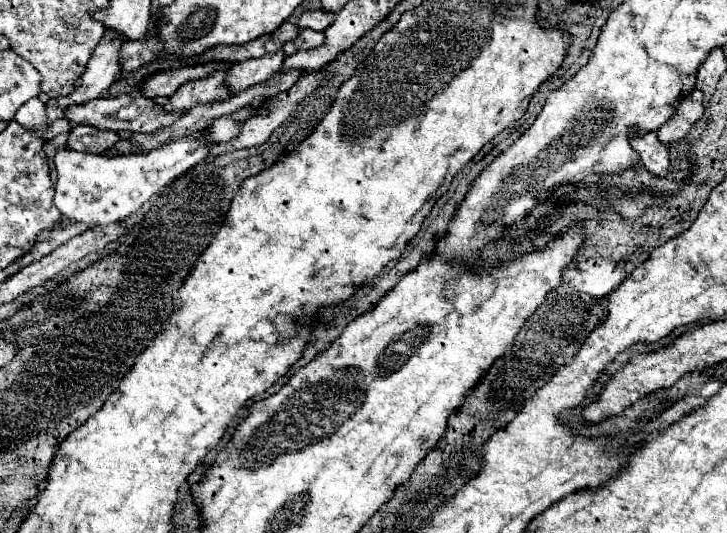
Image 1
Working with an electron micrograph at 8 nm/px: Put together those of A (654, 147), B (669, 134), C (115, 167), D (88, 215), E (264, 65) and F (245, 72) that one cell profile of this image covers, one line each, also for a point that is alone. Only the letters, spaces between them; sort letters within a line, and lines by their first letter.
A
B
C D
E F

